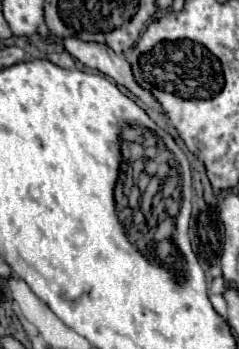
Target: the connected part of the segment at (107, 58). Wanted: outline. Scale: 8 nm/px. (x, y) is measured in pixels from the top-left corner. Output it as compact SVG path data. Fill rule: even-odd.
M48 33L48 39L50 41L60 41L66 47L66 51L74 59L78 59L82 65L86 65L90 69L98 69L100 73L112 77L118 85L126 87L132 95L136 95L138 99L142 99L148 107L152 107L154 111L160 111L162 113L162 107L160 107L158 99L154 99L154 95L150 91L142 89L134 81L130 63L122 55L116 55L110 47L104 47L100 43L84 43L80 39L56 39L50 33Z

